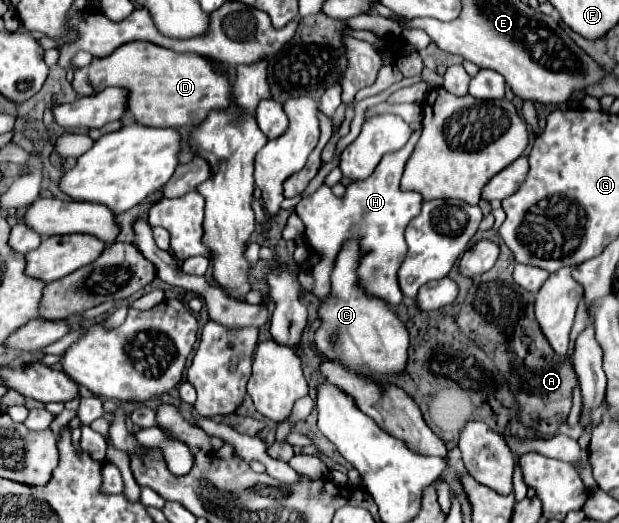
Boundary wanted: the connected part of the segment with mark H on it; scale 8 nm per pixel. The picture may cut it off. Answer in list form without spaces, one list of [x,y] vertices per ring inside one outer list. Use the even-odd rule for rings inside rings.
[[[414,132],[406,146],[394,154],[386,154],[382,162],[376,166],[374,174],[360,182],[350,182],[346,194],[336,198],[328,186],[320,186],[312,196],[298,202],[296,212],[302,218],[306,230],[304,238],[308,250],[318,254],[318,262],[312,266],[312,296],[318,300],[330,294],[330,274],[334,270],[334,262],[338,250],[348,240],[358,240],[362,248],[362,256],[358,262],[358,288],[366,290],[366,296],[380,298],[390,306],[402,302],[402,290],[398,288],[398,268],[406,258],[408,246],[404,242],[404,230],[410,224],[410,218],[416,218],[422,210],[424,198],[418,192],[408,192],[400,188],[400,178],[404,172],[404,164],[410,158],[420,132]]]

